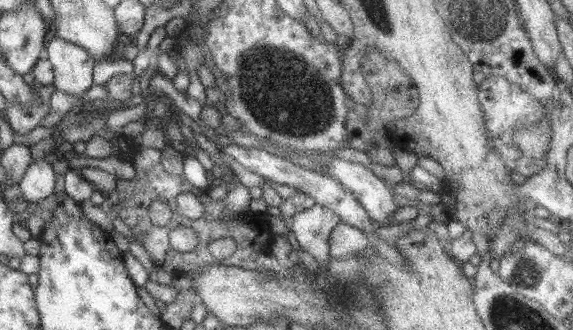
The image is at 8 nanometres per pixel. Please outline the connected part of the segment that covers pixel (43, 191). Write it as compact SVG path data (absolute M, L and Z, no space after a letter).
M44 159L42 161L32 160L32 164L18 182L24 198L30 204L30 208L36 208L40 200L55 194L56 175L57 173L52 169L52 165Z

